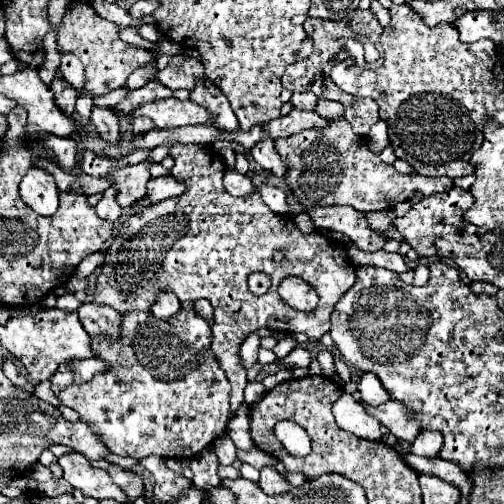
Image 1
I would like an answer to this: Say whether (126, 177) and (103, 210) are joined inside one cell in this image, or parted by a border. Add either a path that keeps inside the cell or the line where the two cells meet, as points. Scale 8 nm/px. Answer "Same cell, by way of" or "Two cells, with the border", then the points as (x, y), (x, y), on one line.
Two cells, with the border (113, 186), (118, 190), (118, 196), (116, 197), (116, 201), (120, 204), (120, 207), (123, 208)

